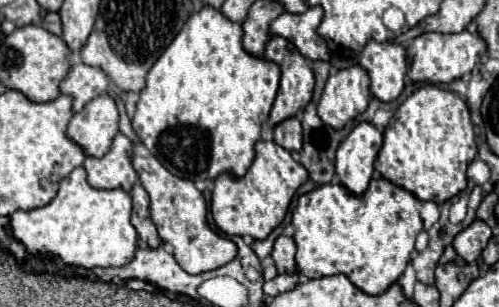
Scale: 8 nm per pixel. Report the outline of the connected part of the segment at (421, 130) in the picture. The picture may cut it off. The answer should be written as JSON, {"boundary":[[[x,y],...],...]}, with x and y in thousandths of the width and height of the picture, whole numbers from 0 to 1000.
{"boundary":[[[844,280],[832,293],[792,365],[792,378],[780,391],[772,430],[768,430],[768,476],[752,521],[752,554],[784,586],[788,599],[820,619],[840,651],[868,651],[876,664],[908,645],[916,625],[924,625],[936,606],[936,541],[956,508],[956,469],[952,469],[952,430],[940,378],[940,352],[924,313],[900,293],[884,293],[876,280]]]}

